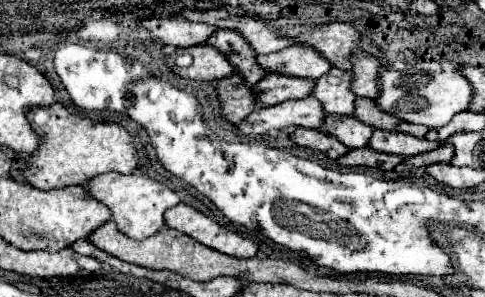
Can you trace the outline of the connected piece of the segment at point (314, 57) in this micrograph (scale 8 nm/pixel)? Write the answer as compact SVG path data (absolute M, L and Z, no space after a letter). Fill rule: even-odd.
M294 44L280 52L258 56L258 64L268 72L312 80L318 80L332 68L332 64L318 50L304 44Z

